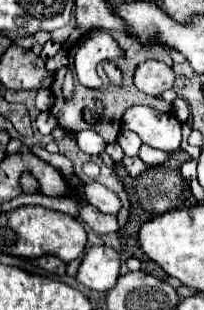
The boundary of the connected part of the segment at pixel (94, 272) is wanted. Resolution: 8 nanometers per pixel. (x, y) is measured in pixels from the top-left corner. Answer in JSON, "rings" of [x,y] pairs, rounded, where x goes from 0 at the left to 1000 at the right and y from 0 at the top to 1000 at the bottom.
{"rings":[[[451,790],[382,861],[373,906],[461,939],[529,939],[578,900],[588,829],[559,803],[510,790]]]}

